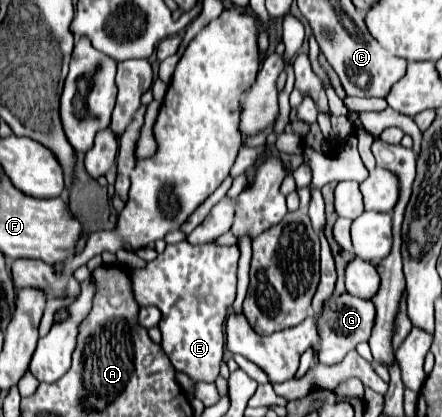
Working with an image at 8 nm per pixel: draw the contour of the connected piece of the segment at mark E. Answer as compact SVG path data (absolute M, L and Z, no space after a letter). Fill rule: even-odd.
M188 240L178 244L168 244L156 260L148 262L144 268L128 270L132 282L134 300L140 306L156 306L162 312L162 320L158 324L162 332L162 348L170 358L172 366L178 372L188 374L194 382L214 382L220 374L222 354L224 354L224 324L228 318L228 308L236 298L236 270L238 270L240 248L238 246L218 246L214 242L208 244L190 244Z

